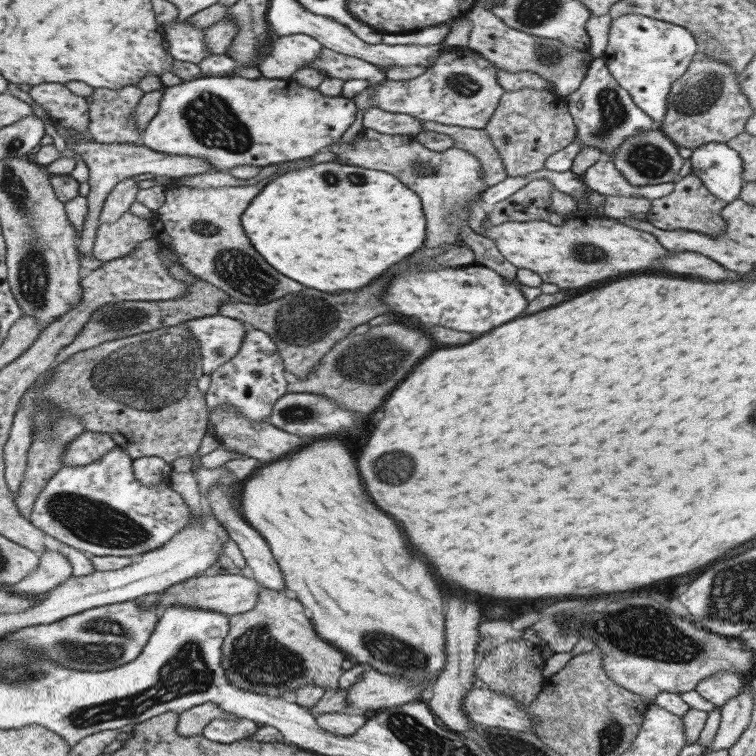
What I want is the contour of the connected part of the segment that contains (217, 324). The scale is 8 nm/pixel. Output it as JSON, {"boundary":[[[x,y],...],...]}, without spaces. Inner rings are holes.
{"boundary":[[[203,316],[193,320],[185,320],[185,329],[199,343],[202,356],[202,374],[211,374],[221,364],[235,356],[245,336],[246,324],[238,320],[221,316]]]}

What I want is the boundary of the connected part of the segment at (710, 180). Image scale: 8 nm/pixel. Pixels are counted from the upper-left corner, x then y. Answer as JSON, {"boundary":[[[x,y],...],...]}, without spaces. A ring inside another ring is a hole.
{"boundary":[[[711,141],[692,150],[690,164],[690,172],[713,196],[725,202],[737,199],[743,185],[743,163],[737,151],[726,143]]]}

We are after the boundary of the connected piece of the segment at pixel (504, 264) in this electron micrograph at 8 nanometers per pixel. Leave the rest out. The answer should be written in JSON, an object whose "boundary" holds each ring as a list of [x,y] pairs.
{"boundary":[[[462,226],[462,230],[459,233],[459,240],[471,248],[473,256],[475,256],[474,264],[491,268],[505,282],[511,282],[515,278],[516,268],[502,258],[497,248],[495,248],[493,240],[474,233],[467,226]]]}

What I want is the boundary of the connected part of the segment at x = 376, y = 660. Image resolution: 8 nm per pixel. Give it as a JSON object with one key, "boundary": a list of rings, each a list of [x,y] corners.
{"boundary":[[[315,438],[298,452],[289,454],[283,459],[267,464],[259,464],[243,484],[241,514],[245,522],[253,527],[267,542],[267,546],[269,546],[273,558],[275,558],[275,563],[279,564],[278,568],[282,573],[284,586],[292,590],[295,593],[295,598],[299,600],[299,603],[303,604],[316,635],[344,653],[343,657],[345,659],[353,660],[357,664],[363,664],[365,667],[381,672],[381,674],[399,676],[399,678],[403,676],[411,686],[423,686],[426,690],[422,692],[422,696],[417,700],[424,700],[435,676],[445,666],[441,592],[439,592],[439,586],[435,586],[437,582],[433,580],[433,574],[431,574],[429,566],[417,554],[413,554],[409,550],[407,538],[405,536],[401,538],[399,526],[391,518],[387,518],[385,512],[381,512],[375,504],[371,504],[367,500],[367,494],[363,494],[363,484],[359,480],[359,474],[357,474],[357,468],[353,464],[351,456],[347,454],[345,444],[339,442],[336,438]]]}

